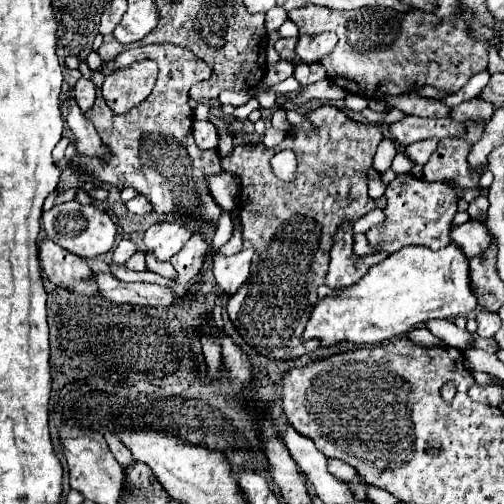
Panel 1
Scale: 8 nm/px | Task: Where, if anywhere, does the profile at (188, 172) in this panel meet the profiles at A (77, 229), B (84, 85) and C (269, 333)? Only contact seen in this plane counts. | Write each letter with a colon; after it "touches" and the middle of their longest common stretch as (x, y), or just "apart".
A: apart
B: touches (92, 105)
C: touches (219, 163)

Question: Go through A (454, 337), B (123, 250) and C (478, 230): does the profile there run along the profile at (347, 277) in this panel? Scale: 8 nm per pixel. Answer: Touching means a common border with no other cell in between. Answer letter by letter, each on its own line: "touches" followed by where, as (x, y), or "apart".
A: apart
B: apart
C: apart

